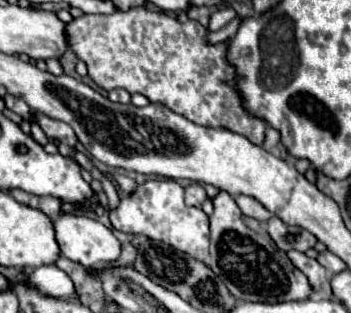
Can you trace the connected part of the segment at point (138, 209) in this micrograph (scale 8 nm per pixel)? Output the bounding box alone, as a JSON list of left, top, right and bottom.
[110,180,208,262]

